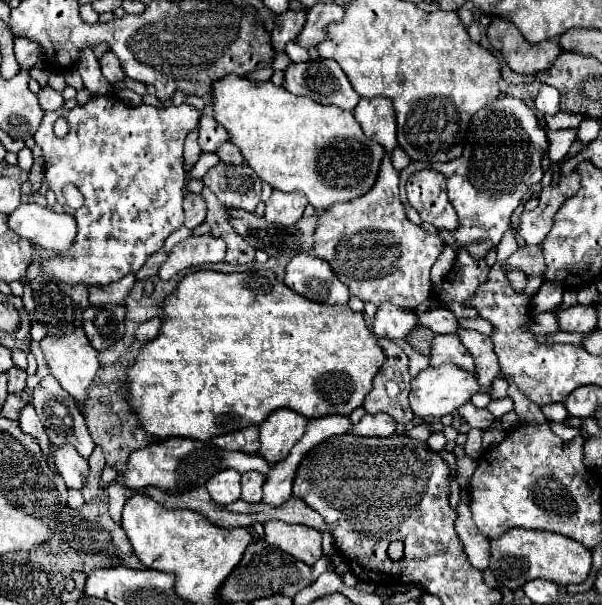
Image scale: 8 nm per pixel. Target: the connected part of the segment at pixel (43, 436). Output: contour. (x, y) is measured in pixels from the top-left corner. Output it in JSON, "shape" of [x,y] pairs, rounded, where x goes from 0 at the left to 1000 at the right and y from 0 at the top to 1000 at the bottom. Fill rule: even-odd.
{"shape":[[[45,668],[45,671],[35,678],[32,704],[35,704],[45,717],[51,717],[51,721],[65,724],[65,732],[68,734],[68,742],[71,744],[71,754],[75,754],[75,759],[80,764],[81,726],[75,711],[71,711],[71,704],[68,704],[68,698],[65,698],[65,691],[61,691],[61,684],[58,684],[55,668]]]}

